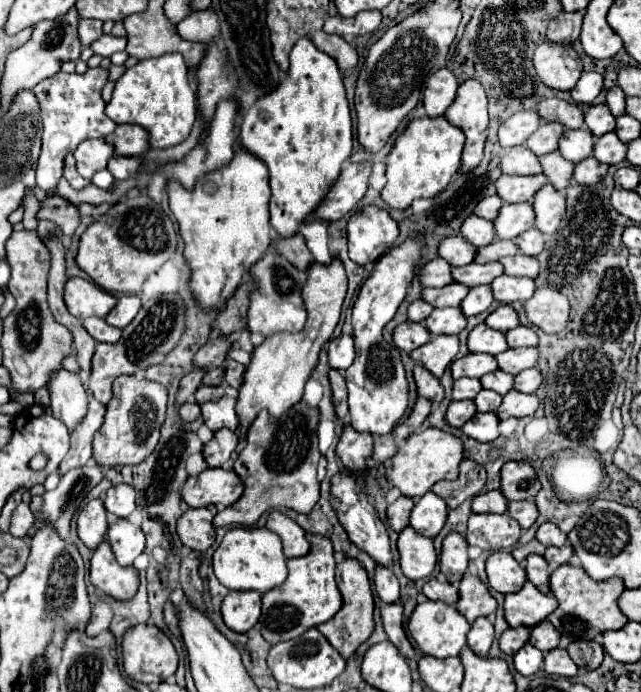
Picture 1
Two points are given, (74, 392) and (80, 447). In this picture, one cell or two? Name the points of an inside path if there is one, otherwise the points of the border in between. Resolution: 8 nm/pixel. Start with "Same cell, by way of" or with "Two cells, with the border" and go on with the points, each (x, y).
Two cells, with the border (70, 431), (73, 431), (75, 429), (75, 426), (79, 424), (79, 422), (83, 420), (83, 418), (87, 415), (87, 388)

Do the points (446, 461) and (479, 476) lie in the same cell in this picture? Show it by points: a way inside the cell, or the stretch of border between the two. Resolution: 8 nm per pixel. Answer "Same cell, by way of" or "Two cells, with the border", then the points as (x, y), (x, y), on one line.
Two cells, with the border (430, 491), (430, 489), (441, 480), (455, 481), (459, 475), (459, 468), (461, 462), (463, 462), (463, 460), (466, 459), (466, 457)

